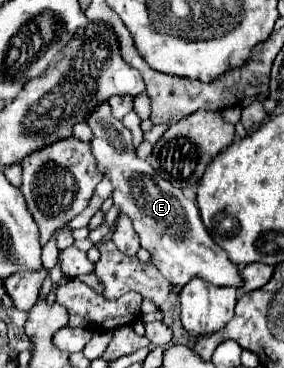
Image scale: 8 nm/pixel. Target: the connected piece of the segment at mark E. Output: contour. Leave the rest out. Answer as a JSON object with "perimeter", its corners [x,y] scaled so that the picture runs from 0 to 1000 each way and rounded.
{"perimeter":[[[345,283],[303,321],[303,337],[331,364],[317,402],[338,429],[338,457],[401,505],[401,560],[415,560],[423,582],[444,582],[465,598],[500,674],[528,685],[535,717],[563,734],[563,745],[599,772],[634,777],[683,750],[711,750],[754,777],[845,783],[852,761],[838,750],[838,723],[803,707],[796,685],[725,630],[690,549],[662,543],[634,511],[563,484],[521,440],[486,429],[465,386],[465,359],[430,337],[430,326],[394,315],[387,283]]]}

